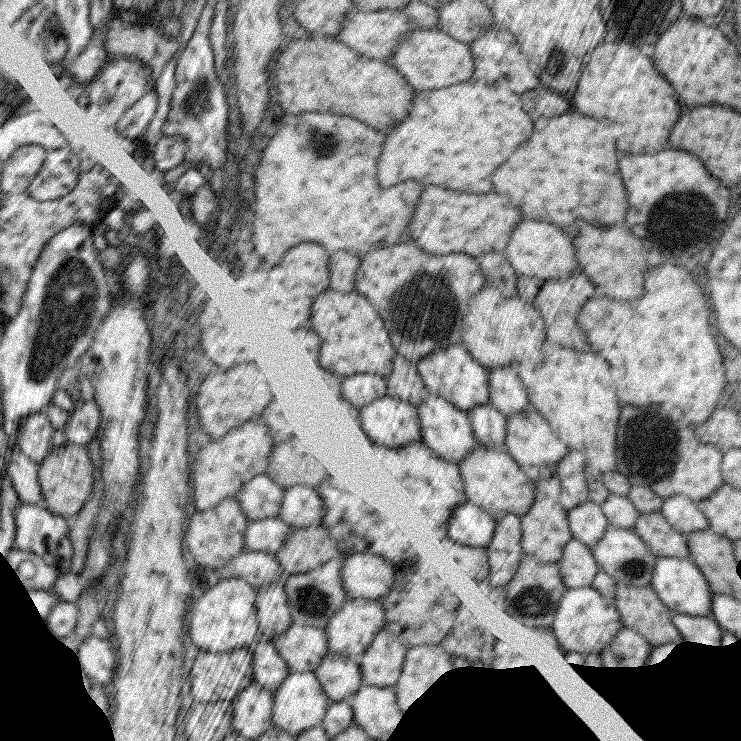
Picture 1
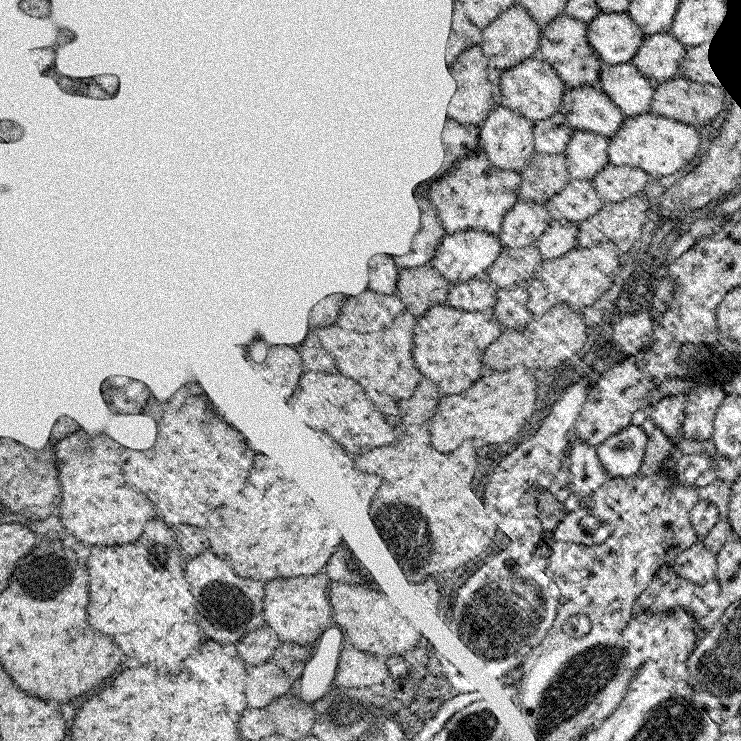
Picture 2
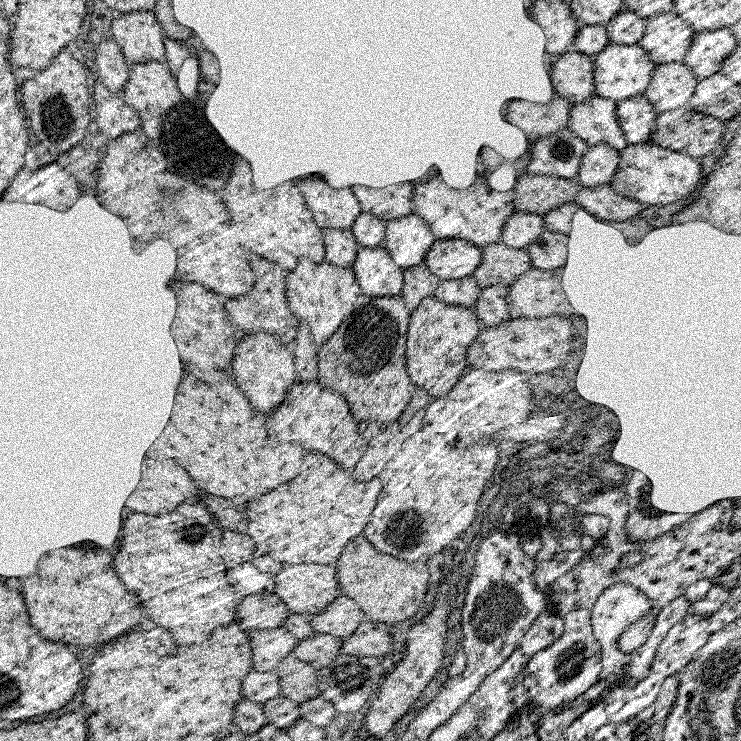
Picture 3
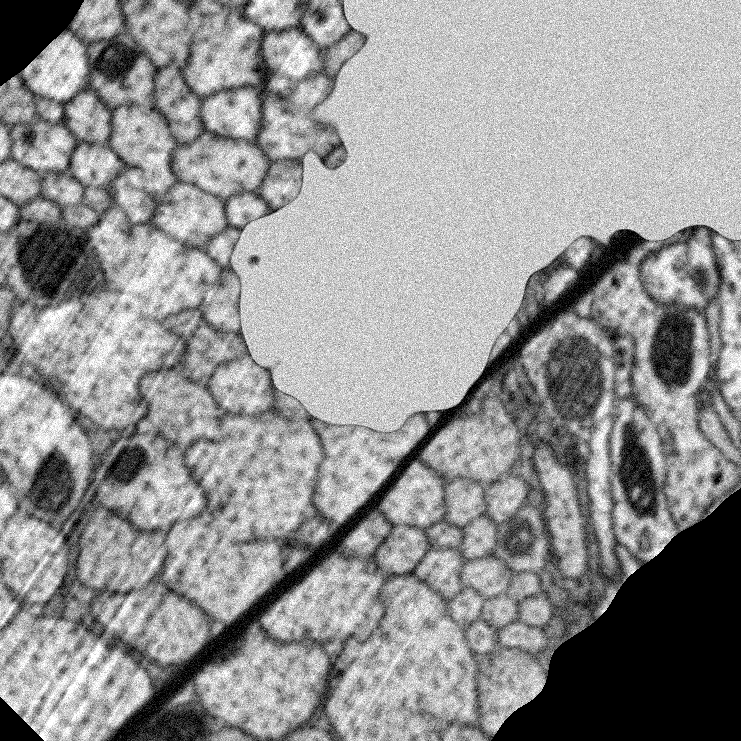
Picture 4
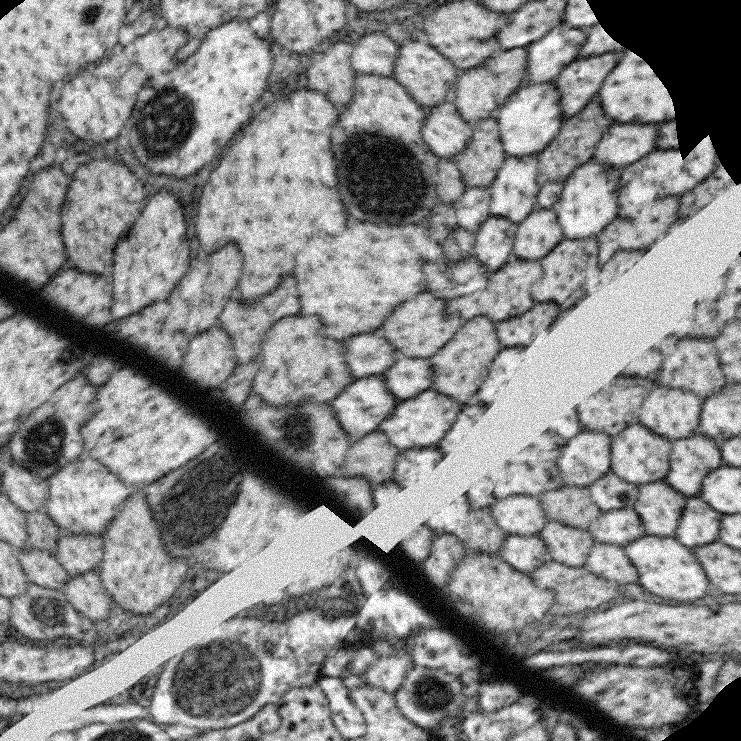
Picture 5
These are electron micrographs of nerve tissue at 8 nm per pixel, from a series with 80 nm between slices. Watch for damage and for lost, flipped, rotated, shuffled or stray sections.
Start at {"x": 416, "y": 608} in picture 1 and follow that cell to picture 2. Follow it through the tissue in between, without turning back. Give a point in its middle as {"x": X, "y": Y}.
{"x": 472, "y": 90}

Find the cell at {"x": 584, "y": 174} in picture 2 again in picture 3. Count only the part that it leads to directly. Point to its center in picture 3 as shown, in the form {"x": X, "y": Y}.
{"x": 601, "y": 163}

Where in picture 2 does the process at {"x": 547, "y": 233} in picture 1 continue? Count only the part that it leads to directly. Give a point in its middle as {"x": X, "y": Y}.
{"x": 276, "y": 369}

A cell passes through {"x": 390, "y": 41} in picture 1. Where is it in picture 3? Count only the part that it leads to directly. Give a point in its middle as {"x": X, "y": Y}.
{"x": 340, "y": 619}

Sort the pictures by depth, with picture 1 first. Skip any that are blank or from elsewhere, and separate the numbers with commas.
1, 3, 4, 5, 2

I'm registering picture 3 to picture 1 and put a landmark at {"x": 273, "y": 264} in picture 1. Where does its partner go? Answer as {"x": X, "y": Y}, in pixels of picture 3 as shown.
{"x": 485, "y": 435}

